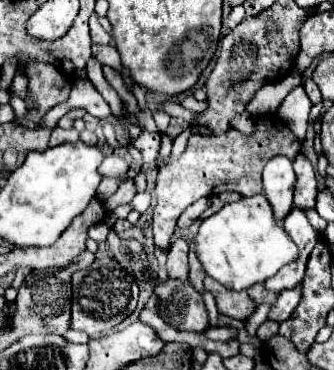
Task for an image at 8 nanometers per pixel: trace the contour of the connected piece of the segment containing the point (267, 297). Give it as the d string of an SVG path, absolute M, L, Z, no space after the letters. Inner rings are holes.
M260 282L260 284L254 284L250 290L248 290L248 294L258 302L258 304L262 304L262 302L268 302L268 304L274 304L276 300L278 300L278 294L276 292L270 292L270 290L266 290L264 288L264 284Z

